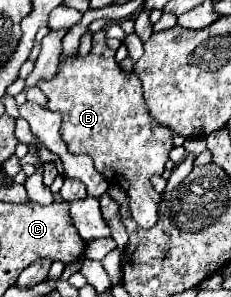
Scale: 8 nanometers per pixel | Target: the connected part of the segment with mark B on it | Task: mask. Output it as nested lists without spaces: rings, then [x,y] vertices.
[[[97,31],[93,35],[93,47],[85,57],[77,53],[65,57],[65,61],[59,63],[57,75],[49,81],[41,81],[37,87],[47,97],[47,109],[63,115],[61,137],[67,143],[69,153],[89,155],[95,163],[95,169],[105,179],[109,179],[111,185],[121,187],[129,195],[131,217],[137,221],[137,225],[141,225],[143,229],[153,227],[157,223],[157,205],[161,195],[151,187],[151,177],[163,175],[165,163],[169,161],[169,151],[173,149],[173,131],[161,127],[159,123],[153,123],[143,98],[141,81],[137,79],[137,75],[127,73],[119,67],[119,63],[115,61],[115,51],[105,43],[105,31]]]

